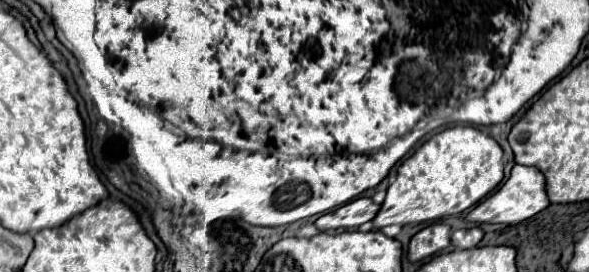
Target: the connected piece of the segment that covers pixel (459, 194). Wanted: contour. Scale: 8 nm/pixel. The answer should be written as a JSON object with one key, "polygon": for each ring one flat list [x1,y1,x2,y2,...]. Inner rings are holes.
{"polygon":[[465,124,445,128,433,134,399,166,397,180,387,188,385,202,371,222,379,230,389,224,403,226,461,214,495,190,501,180,503,150,491,136]]}

